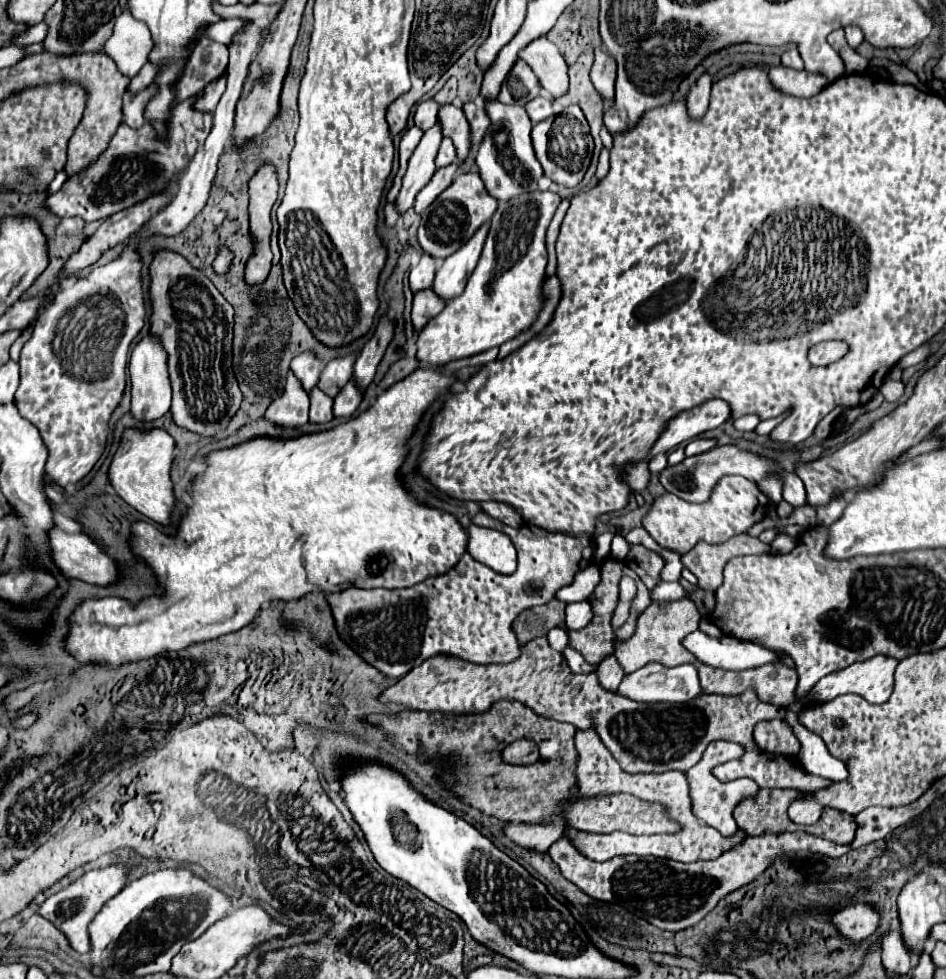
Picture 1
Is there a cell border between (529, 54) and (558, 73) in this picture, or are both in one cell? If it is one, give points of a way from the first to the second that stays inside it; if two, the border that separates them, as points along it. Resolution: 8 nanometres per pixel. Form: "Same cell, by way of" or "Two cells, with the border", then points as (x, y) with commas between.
Same cell, by way of (554, 72)

